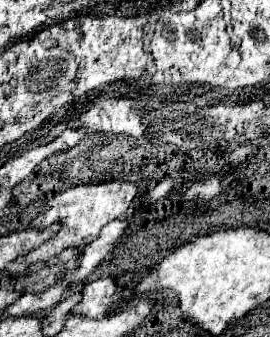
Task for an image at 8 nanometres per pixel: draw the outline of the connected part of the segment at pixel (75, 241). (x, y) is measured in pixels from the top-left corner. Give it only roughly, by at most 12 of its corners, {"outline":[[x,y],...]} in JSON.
{"outline":[[129,181],[77,185],[47,203],[37,227],[63,225],[16,262],[49,261],[95,241],[137,195]]}

